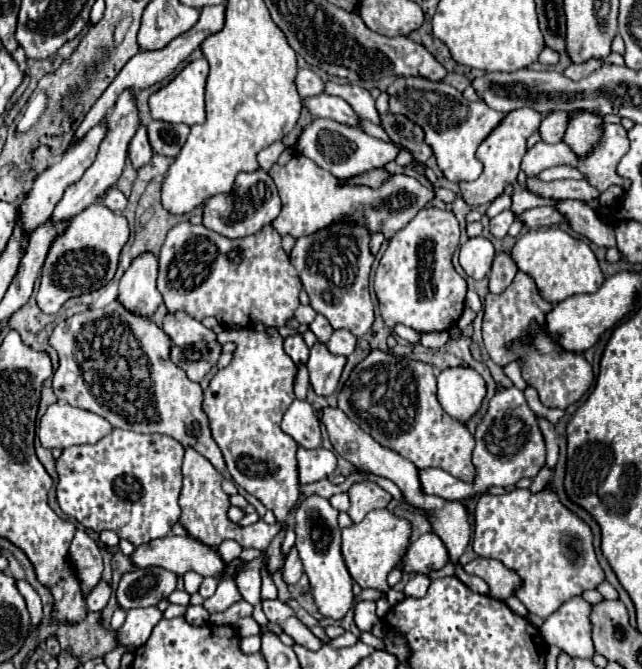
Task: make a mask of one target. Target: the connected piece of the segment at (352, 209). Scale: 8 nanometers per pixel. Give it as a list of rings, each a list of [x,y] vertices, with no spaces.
[[[292,155],[286,165],[274,163],[270,177],[278,187],[282,199],[282,211],[272,221],[272,227],[284,237],[292,235],[294,239],[312,235],[320,229],[330,227],[332,223],[358,223],[364,225],[370,233],[382,233],[390,241],[396,231],[404,229],[412,217],[434,197],[432,189],[424,187],[420,181],[408,175],[388,175],[380,187],[368,185],[340,185],[340,181],[326,169],[318,167],[304,155]]]

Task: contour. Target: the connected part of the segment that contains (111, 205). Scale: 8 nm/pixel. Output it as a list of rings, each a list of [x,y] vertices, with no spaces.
[[[116,187],[108,189],[108,193],[106,193],[106,197],[104,197],[104,205],[106,205],[110,211],[122,213],[124,207],[126,207],[126,203],[128,203],[128,199],[126,199]]]

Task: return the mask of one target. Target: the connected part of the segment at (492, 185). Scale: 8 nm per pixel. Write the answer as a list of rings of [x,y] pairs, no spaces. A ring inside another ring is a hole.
[[[530,107],[514,109],[514,111],[506,113],[504,119],[500,121],[500,125],[480,143],[480,147],[476,151],[476,159],[482,161],[484,171],[482,171],[482,175],[476,181],[472,181],[472,183],[460,183],[462,197],[464,197],[464,201],[472,209],[486,207],[498,195],[502,195],[502,191],[504,191],[504,187],[508,183],[516,183],[520,161],[522,161],[522,157],[526,153],[526,139],[538,129],[540,121],[542,121],[542,115],[538,111],[534,111],[534,109],[530,109]]]

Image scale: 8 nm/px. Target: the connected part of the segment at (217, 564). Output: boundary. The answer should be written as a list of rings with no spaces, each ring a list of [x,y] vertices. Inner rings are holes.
[[[168,535],[168,537],[162,537],[162,539],[150,541],[148,545],[140,545],[132,553],[132,561],[138,567],[162,567],[162,569],[168,569],[168,571],[172,571],[176,575],[184,575],[184,573],[188,573],[192,569],[192,571],[200,573],[202,577],[214,577],[218,581],[222,579],[222,575],[226,575],[230,579],[236,579],[238,573],[246,567],[246,563],[242,563],[240,557],[232,559],[230,563],[224,563],[218,549],[208,547],[208,545],[204,545],[202,541],[198,541],[198,539],[190,537],[190,535],[184,535],[184,537]]]

